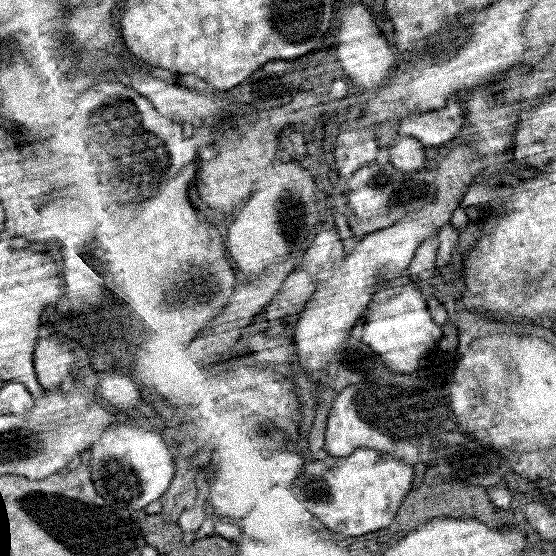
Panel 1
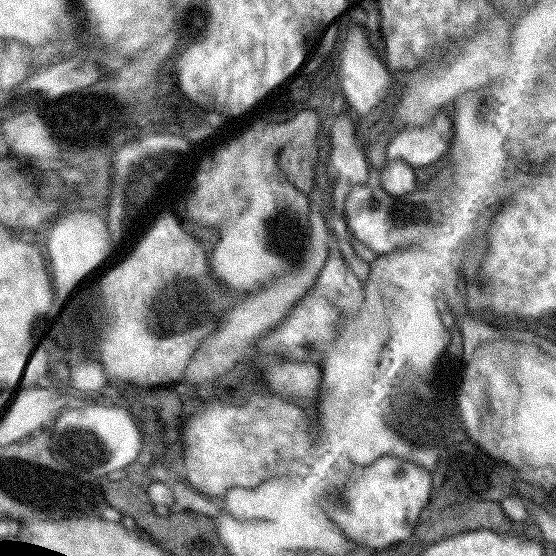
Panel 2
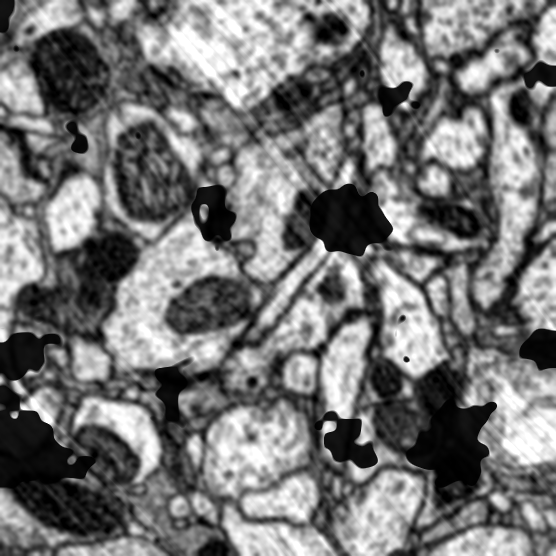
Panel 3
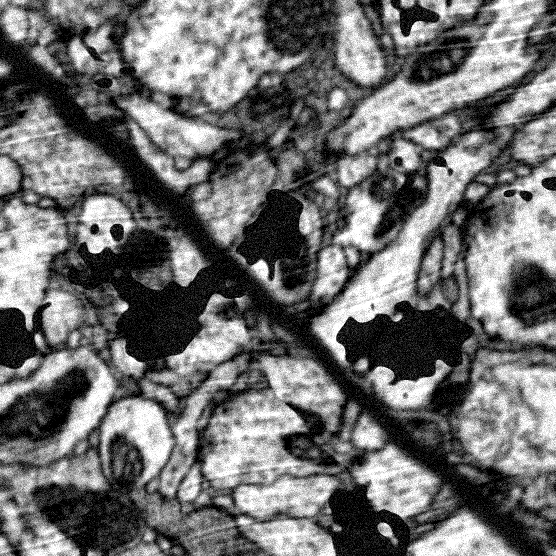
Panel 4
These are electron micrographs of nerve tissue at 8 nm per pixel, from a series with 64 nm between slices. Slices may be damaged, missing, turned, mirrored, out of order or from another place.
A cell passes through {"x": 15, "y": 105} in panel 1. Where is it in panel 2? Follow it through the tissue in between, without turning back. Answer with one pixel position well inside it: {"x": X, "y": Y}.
{"x": 24, "y": 130}

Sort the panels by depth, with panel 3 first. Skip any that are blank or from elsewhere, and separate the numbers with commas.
3, 2, 1, 4

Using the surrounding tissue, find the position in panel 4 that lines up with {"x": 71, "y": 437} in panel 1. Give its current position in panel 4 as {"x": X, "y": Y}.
{"x": 78, "y": 409}

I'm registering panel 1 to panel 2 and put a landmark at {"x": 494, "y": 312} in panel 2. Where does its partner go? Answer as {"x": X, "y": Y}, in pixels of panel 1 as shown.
{"x": 498, "y": 307}

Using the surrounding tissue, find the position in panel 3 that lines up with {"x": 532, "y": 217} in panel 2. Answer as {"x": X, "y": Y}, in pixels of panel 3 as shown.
{"x": 555, "y": 261}

